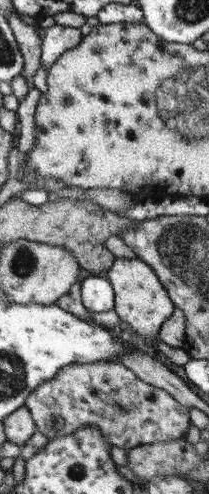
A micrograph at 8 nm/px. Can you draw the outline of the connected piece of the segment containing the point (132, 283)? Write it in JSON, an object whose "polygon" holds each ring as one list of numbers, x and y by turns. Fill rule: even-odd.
{"polygon":[[117,258,108,269,107,279,114,289,114,310,141,336,154,339,163,322,176,310,155,270,141,258]]}

